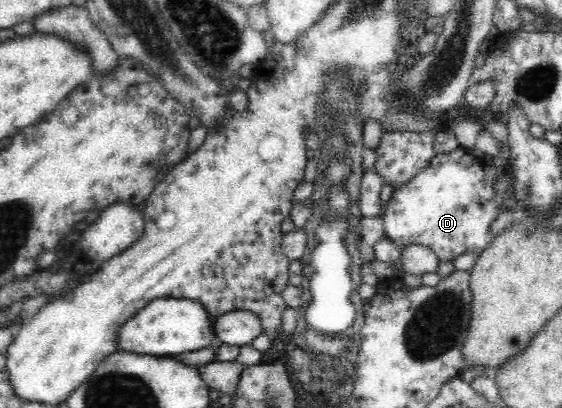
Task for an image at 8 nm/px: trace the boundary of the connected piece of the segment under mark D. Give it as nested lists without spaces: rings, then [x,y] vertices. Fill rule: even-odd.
[[[461,146],[451,152],[438,154],[407,184],[392,192],[383,215],[385,236],[399,247],[407,247],[407,244],[426,246],[439,260],[452,261],[467,252],[480,254],[494,238],[491,224],[501,214],[503,205],[507,203],[507,195],[493,188],[501,174],[500,169],[494,164],[491,155],[463,149]]]

